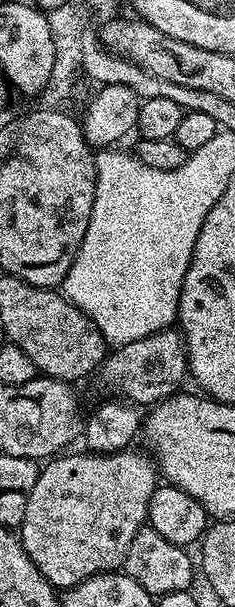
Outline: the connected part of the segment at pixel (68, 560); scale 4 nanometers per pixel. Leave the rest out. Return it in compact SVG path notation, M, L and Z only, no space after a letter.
M133 448L121 453L74 452L55 456L41 466L20 526L24 551L36 563L40 575L58 591L71 589L97 573L113 573L125 562L136 535L147 524L148 503L160 484L155 462L134 453Z

